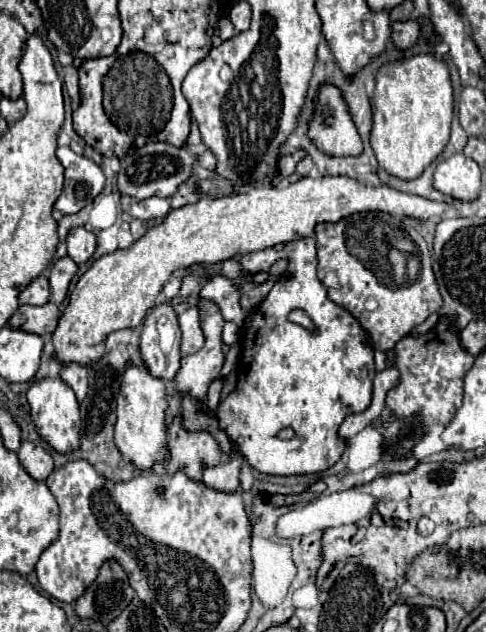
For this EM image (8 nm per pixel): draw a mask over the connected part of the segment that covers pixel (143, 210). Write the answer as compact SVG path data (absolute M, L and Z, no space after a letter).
M121 196L121 208L131 218L151 220L151 218L163 218L169 212L169 202L157 196L151 196L145 200L137 200L133 196Z

